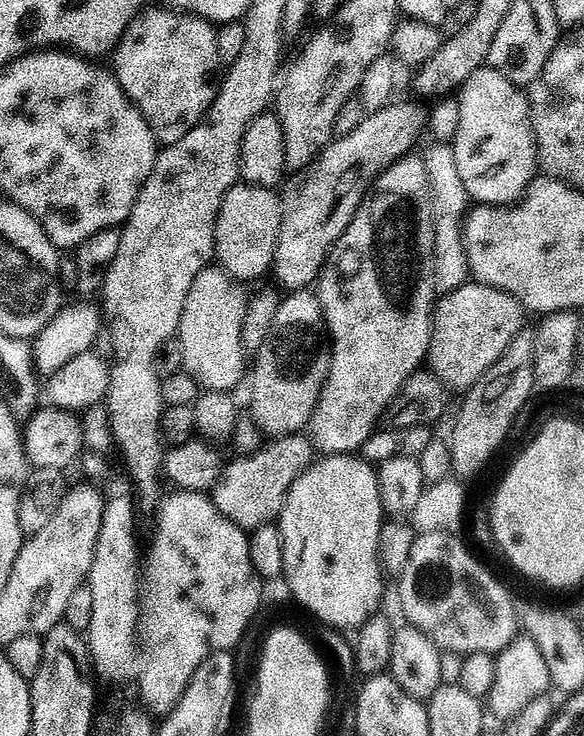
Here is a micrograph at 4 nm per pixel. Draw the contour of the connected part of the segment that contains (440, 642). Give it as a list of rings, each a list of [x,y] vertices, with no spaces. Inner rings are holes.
[[[426,533],[417,535],[412,544],[412,549],[408,552],[408,561],[404,564],[404,573],[400,576],[400,608],[404,611],[404,616],[409,625],[416,631],[428,636],[435,642],[436,647],[446,652],[459,652],[461,656],[466,657],[470,654],[490,654],[496,656],[506,651],[511,644],[518,639],[518,608],[516,612],[516,604],[512,601],[512,596],[472,557],[472,552],[463,544],[459,535],[450,533]]]

